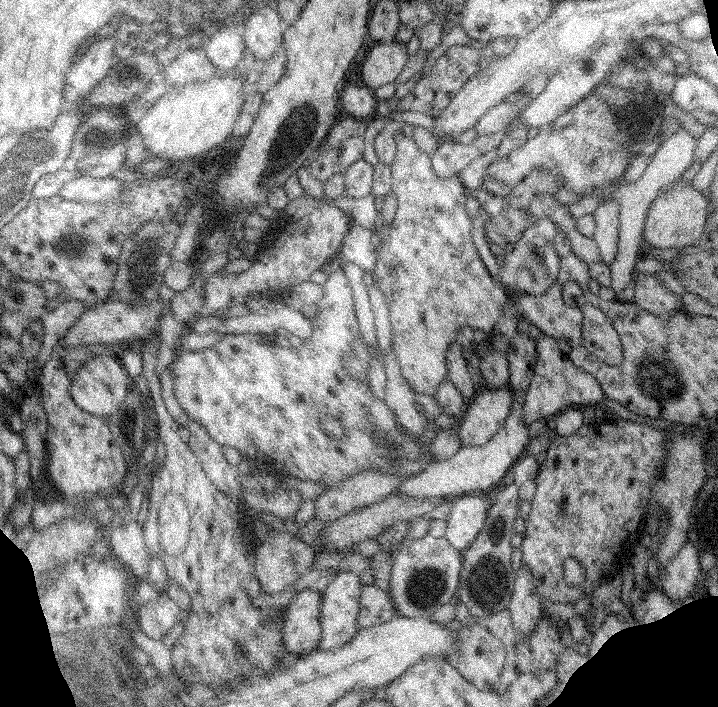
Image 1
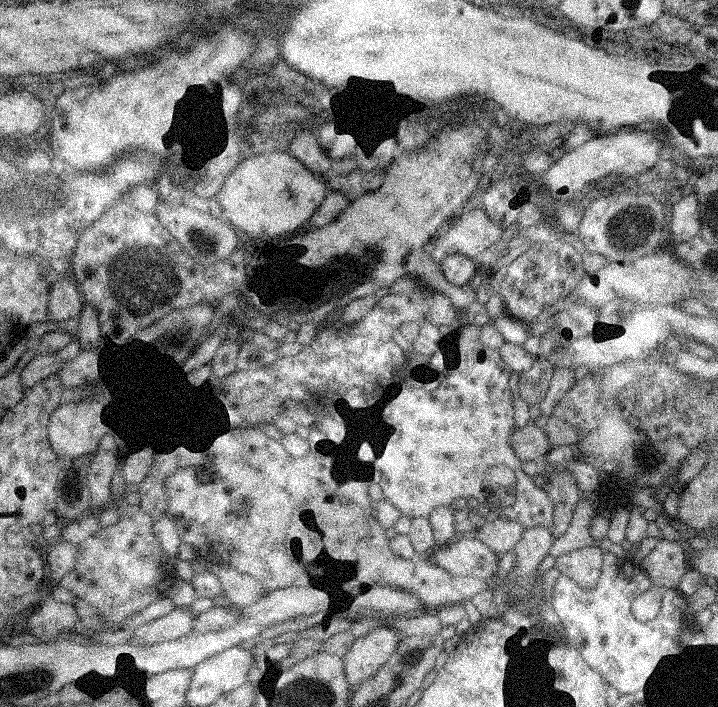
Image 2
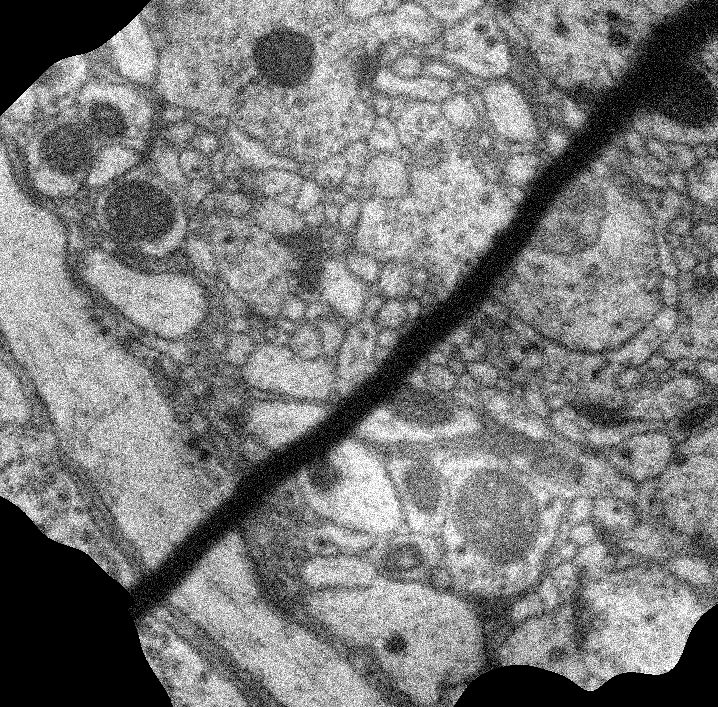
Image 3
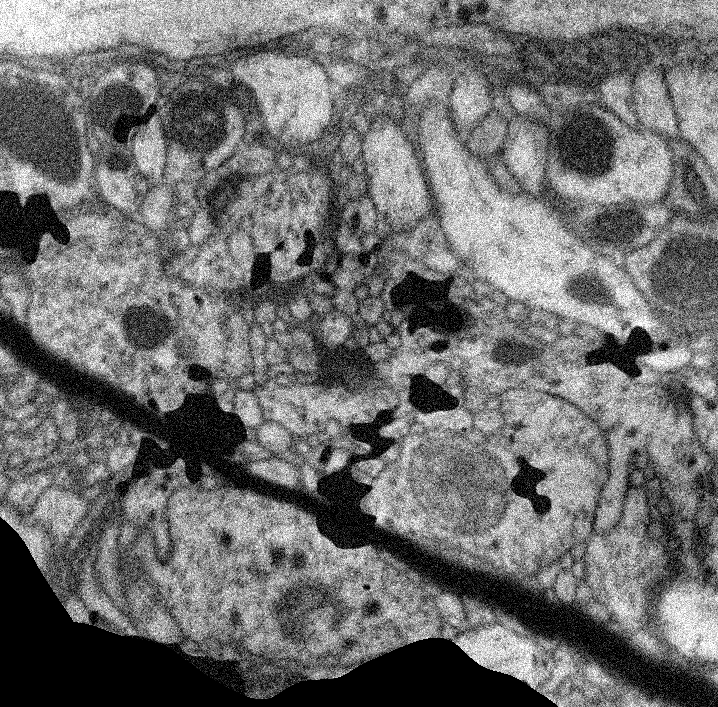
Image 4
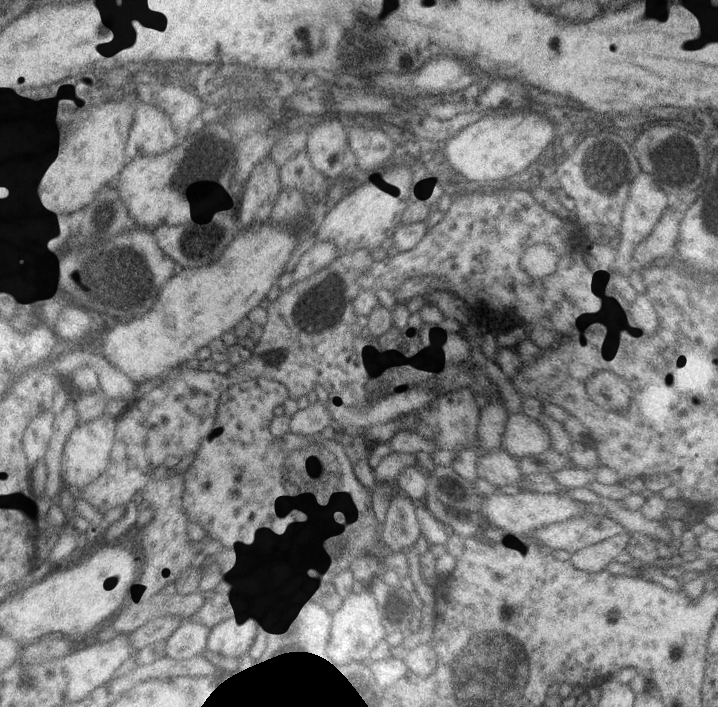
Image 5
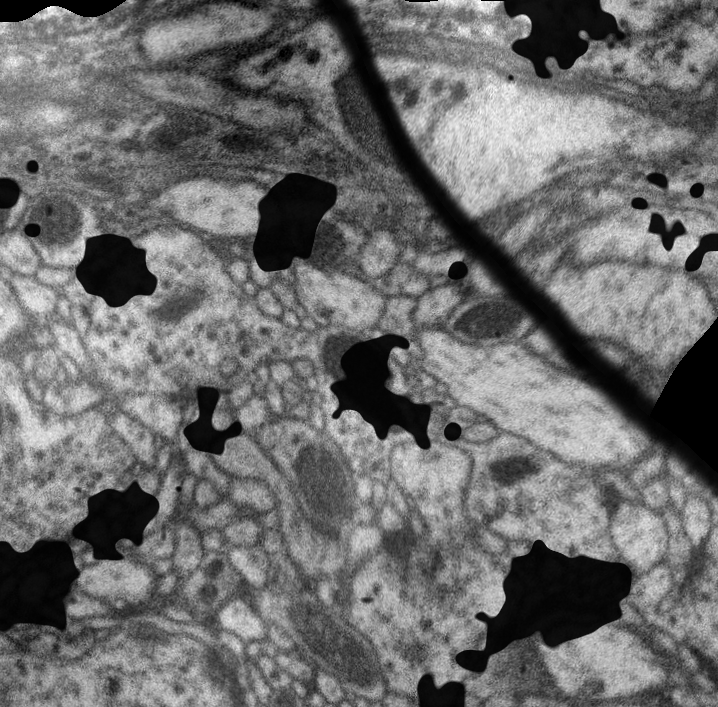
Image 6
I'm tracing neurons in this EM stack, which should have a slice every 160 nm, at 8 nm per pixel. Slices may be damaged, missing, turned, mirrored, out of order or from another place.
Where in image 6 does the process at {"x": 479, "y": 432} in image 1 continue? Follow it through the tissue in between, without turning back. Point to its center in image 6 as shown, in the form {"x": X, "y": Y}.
{"x": 115, "y": 578}

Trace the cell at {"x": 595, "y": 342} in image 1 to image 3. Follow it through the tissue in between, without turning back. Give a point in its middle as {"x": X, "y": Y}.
{"x": 258, "y": 36}

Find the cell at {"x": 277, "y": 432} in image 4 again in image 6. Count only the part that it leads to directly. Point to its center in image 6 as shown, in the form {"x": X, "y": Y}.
{"x": 157, "y": 545}

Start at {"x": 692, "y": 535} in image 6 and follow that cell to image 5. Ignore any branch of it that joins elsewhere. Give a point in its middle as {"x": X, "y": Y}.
{"x": 37, "y": 439}

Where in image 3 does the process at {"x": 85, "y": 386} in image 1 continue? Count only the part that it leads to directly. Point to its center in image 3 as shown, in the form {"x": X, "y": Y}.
{"x": 641, "y": 455}

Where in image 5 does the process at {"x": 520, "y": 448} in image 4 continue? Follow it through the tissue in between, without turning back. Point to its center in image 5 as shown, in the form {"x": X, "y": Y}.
{"x": 246, "y": 476}

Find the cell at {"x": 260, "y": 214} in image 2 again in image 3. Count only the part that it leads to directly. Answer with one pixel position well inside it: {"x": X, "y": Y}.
{"x": 343, "y": 480}

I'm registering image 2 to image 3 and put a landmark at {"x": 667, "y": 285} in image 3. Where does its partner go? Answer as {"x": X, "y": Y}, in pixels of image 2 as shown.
{"x": 196, "y": 565}

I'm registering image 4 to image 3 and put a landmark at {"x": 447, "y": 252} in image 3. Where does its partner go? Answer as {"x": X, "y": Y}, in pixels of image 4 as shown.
{"x": 354, "y": 364}

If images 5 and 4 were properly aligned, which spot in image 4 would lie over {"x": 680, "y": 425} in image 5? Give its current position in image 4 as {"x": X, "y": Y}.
{"x": 136, "y": 371}

